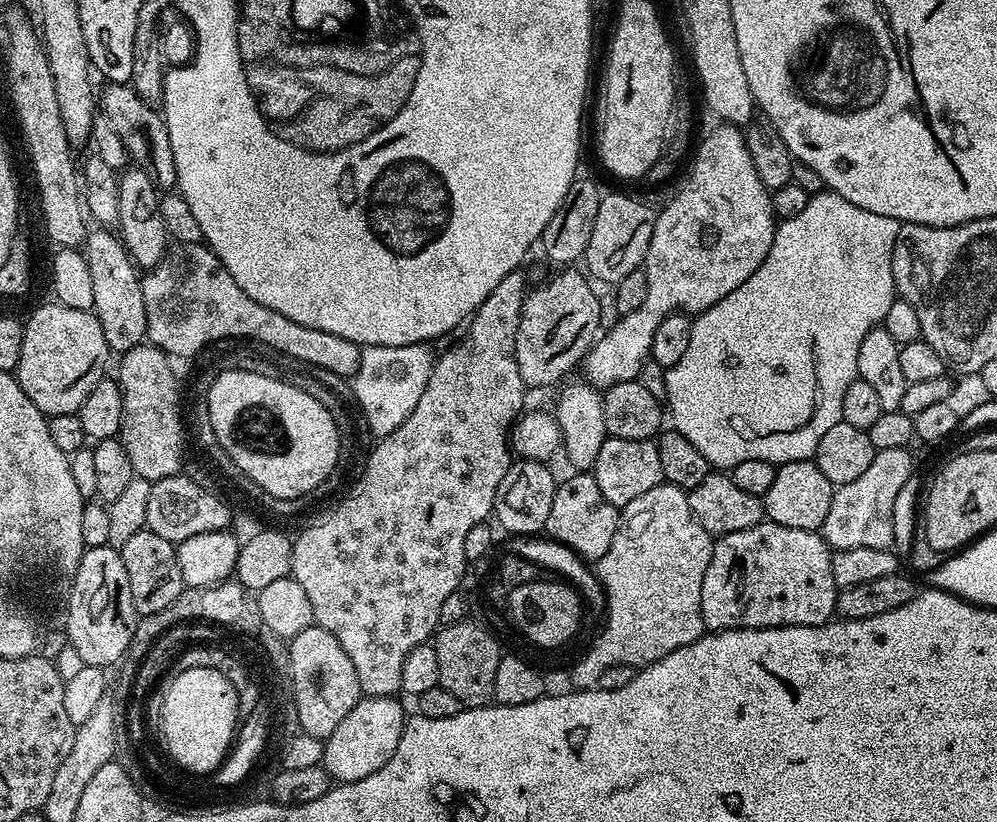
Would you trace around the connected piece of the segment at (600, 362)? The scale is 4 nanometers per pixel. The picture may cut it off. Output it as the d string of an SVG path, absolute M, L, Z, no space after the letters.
M725 123L716 127L720 128L714 129L701 142L692 160L692 169L688 172L689 180L681 186L680 193L656 213L654 234L642 265L646 276L646 298L641 308L621 315L616 325L595 341L582 361L583 379L601 390L611 384L639 377L644 365L649 363L654 332L658 330L662 318L675 312L699 314L710 306L720 304L722 298L738 290L738 286L742 286L742 282L746 282L746 278L762 266L766 254L770 254L778 217L772 211L769 189L762 186L762 178L758 178L758 170L754 170L754 158L750 158L743 131Z

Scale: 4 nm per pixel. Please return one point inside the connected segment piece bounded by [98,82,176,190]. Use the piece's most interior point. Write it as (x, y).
(143, 131)

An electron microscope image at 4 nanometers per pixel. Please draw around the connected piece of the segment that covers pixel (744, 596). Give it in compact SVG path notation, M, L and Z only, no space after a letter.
M771 522L755 524L753 528L738 530L734 534L719 537L713 543L710 566L706 566L706 574L702 578L702 618L708 632L725 632L731 628L781 628L782 626L818 626L829 623L836 610L836 593L838 589L834 582L832 569L832 552L824 542L819 531L807 532L794 530L790 526L778 526Z

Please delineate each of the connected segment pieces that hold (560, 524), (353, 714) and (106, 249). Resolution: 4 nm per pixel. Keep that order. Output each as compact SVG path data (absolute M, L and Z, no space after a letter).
M576 470L559 481L554 494L554 503L550 506L550 514L546 518L544 532L547 539L564 544L585 562L598 562L606 550L610 550L610 542L614 542L616 528L620 525L620 513L610 502L606 502L602 490L598 490L598 482L591 471Z
M364 696L338 722L334 734L324 740L323 765L333 781L349 784L374 774L374 770L382 770L386 762L398 750L398 738L402 738L406 711L399 704L396 696Z
M96 226L85 235L82 251L86 266L90 266L90 279L94 281L94 306L102 334L106 334L108 351L123 354L145 343L148 338L146 326L146 302L142 298L142 276L130 254L124 248L119 235L110 233L103 227Z

